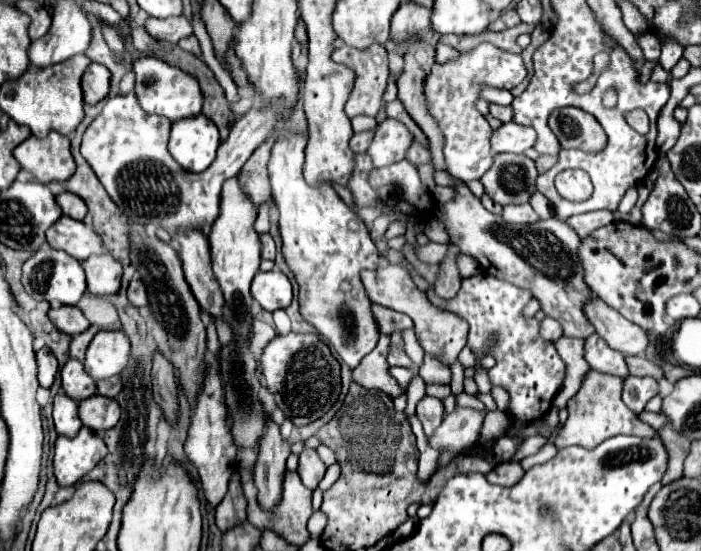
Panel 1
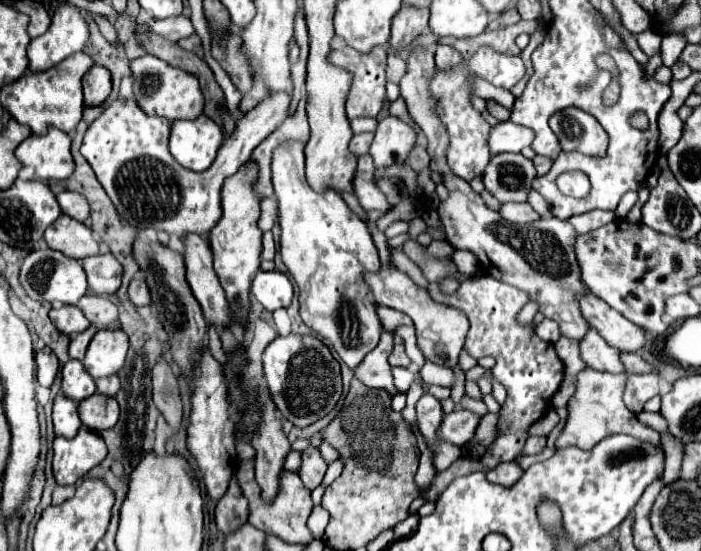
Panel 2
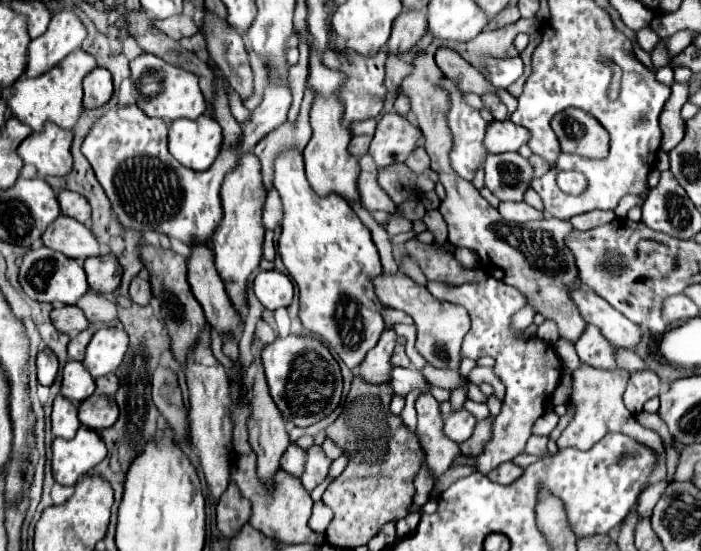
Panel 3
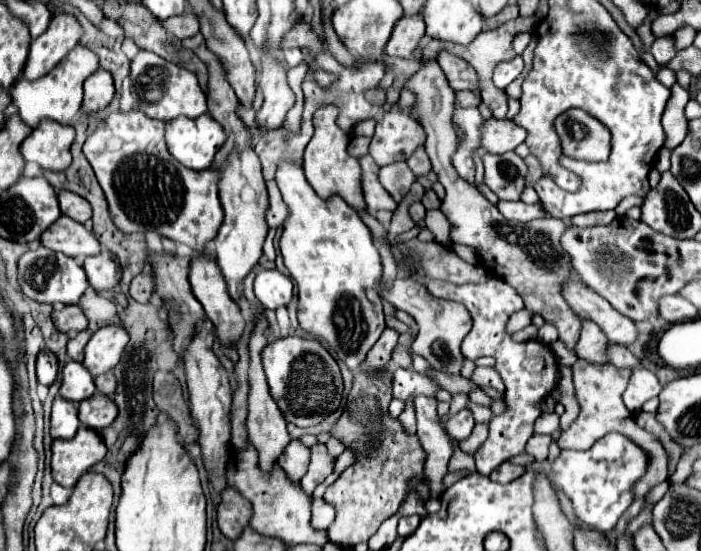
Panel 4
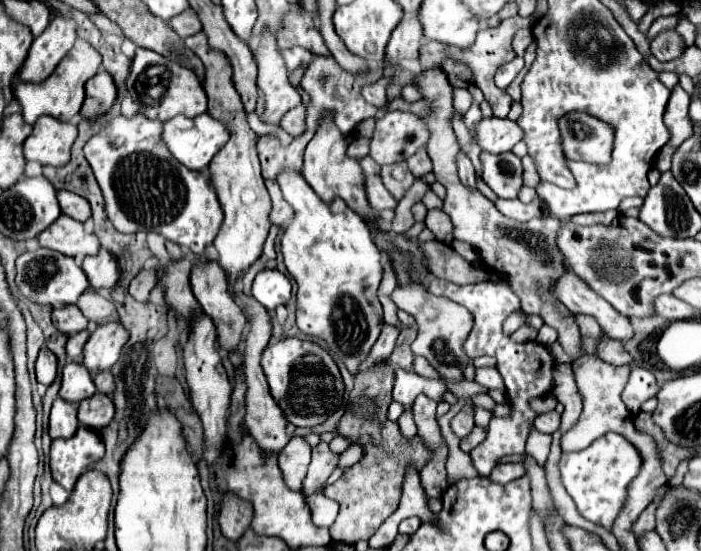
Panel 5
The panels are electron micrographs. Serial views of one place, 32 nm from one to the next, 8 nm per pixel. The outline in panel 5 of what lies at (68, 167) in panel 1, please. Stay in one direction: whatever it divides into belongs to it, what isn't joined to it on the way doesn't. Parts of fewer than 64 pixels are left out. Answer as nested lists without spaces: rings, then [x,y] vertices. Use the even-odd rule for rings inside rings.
[[[40,116],[34,124],[34,132],[24,142],[26,160],[38,160],[40,164],[52,164],[56,168],[70,160],[70,148],[78,136],[78,128],[72,122],[60,122],[52,116]]]

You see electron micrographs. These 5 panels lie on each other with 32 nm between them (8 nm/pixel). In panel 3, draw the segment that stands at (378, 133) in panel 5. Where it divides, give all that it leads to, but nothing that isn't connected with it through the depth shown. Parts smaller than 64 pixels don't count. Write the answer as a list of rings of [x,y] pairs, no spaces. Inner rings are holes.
[[[390,112],[378,120],[376,134],[370,144],[370,156],[378,168],[390,166],[394,162],[404,162],[410,152],[418,146],[422,132],[406,116]]]

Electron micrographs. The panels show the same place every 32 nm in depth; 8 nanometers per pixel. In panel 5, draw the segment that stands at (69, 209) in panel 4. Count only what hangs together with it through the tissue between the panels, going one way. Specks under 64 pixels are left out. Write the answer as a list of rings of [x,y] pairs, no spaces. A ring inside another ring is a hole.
[[[60,190],[58,202],[60,202],[62,212],[68,214],[70,218],[74,218],[78,222],[86,222],[90,218],[90,204],[88,204],[88,200],[80,198],[78,194],[68,192],[68,190]]]

